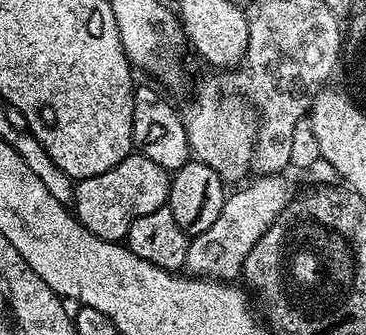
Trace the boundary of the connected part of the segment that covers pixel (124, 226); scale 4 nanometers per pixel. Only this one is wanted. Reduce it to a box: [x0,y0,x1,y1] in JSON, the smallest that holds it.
[71,152,170,242]

